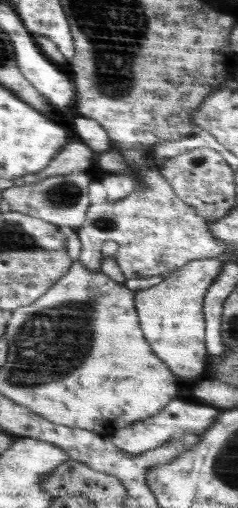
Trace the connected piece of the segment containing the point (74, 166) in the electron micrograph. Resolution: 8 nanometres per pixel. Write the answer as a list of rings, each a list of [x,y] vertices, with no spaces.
[[[79,138],[66,144],[46,168],[34,173],[32,182],[36,184],[44,178],[56,175],[66,175],[82,171],[90,171],[95,167],[97,153]]]

